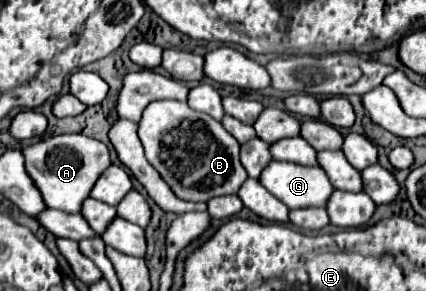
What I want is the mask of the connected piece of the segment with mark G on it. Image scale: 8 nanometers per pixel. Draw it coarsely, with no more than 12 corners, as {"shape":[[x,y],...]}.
{"shape":[[280,160],[260,182],[290,210],[326,206],[322,168]]}

